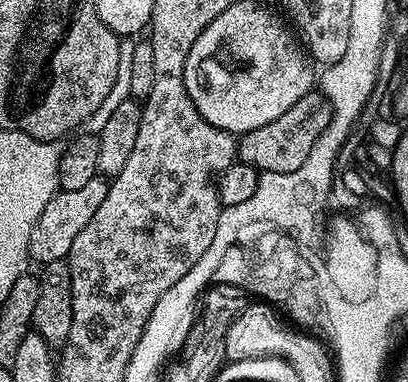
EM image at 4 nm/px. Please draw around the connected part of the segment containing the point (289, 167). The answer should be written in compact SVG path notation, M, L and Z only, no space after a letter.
M319 90L307 92L305 98L289 106L281 118L273 118L273 122L265 122L265 126L257 126L257 130L242 133L237 140L237 160L255 168L260 174L289 174L305 166L305 158L309 158L317 138L321 138L330 121L331 103L327 97Z

